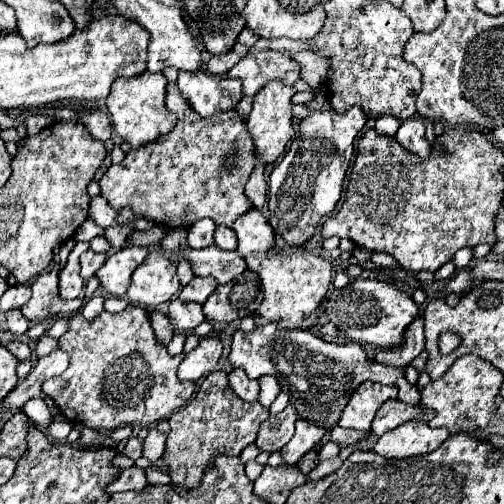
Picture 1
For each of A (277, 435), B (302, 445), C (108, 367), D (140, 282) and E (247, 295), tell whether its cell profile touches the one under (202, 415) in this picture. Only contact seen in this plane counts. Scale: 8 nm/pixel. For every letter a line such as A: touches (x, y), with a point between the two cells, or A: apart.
A: touches (260, 425)
B: apart
C: touches (177, 410)
D: apart
E: apart

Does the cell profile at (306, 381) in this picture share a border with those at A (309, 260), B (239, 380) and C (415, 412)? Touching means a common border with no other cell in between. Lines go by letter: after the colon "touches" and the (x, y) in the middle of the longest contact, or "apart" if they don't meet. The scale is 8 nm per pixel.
A: touches (283, 326)
B: touches (245, 372)
C: touches (407, 403)

